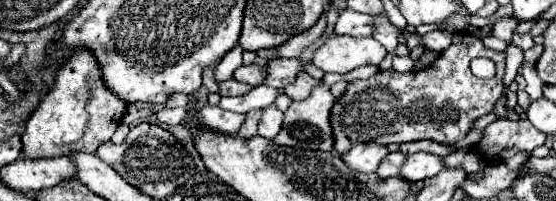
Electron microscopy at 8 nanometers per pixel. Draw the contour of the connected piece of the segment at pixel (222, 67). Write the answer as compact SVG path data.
M235 45L231 51L227 51L227 53L223 55L223 59L221 59L221 63L219 63L217 71L215 71L217 83L219 83L219 81L225 81L227 77L233 75L233 71L237 69L237 65L241 65L241 53L243 53L243 49L241 49L239 45Z

